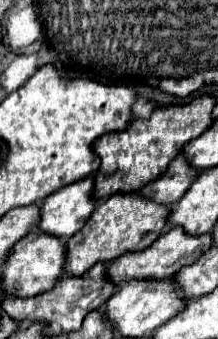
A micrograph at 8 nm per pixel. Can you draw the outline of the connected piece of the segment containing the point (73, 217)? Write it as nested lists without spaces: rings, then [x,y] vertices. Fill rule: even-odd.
[[[86,177],[86,181],[76,181],[74,185],[66,185],[66,189],[58,189],[58,193],[46,197],[36,227],[42,233],[62,239],[82,229],[86,217],[90,217],[90,209],[96,205],[92,199],[92,187],[92,177]]]

